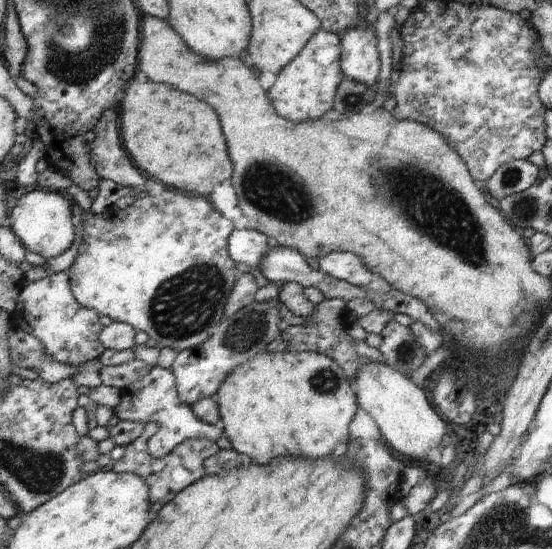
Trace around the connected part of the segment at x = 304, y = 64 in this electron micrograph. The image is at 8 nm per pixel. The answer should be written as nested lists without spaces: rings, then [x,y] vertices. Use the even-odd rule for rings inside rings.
[[[322,29],[313,40],[307,44],[303,53],[288,65],[271,88],[271,97],[279,113],[283,117],[291,117],[295,121],[319,119],[335,109],[339,87],[346,79],[342,67],[343,40],[338,33]]]

